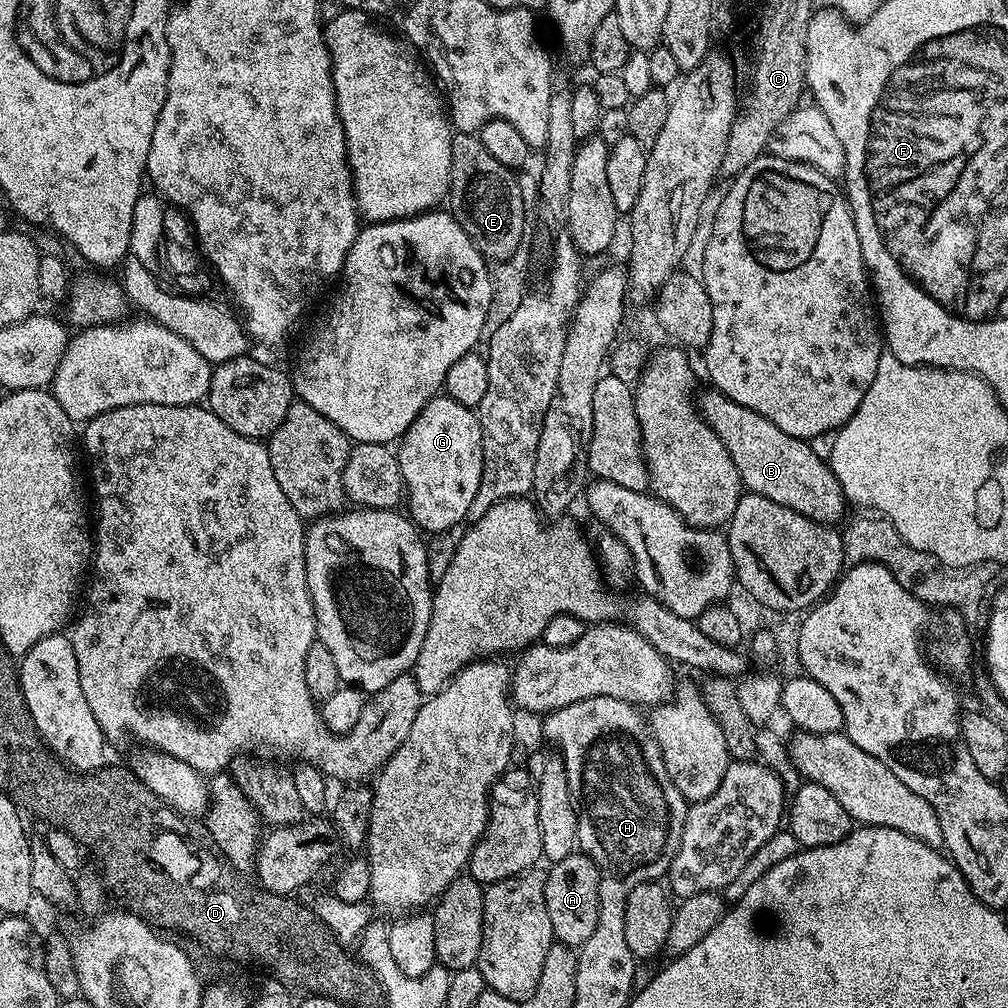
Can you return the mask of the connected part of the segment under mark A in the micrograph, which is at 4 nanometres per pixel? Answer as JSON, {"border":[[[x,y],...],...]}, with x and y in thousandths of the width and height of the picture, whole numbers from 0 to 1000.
{"border":[[[574,843],[564,844],[562,851],[551,854],[543,862],[540,871],[540,886],[542,887],[542,907],[546,907],[546,919],[551,936],[561,937],[563,940],[574,942],[589,927],[589,919],[593,919],[593,899],[595,898],[595,864],[585,850]]]}

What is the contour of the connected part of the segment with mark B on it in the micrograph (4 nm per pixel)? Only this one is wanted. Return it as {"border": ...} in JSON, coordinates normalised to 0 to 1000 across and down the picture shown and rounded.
{"border":[[[701,388],[695,393],[693,390],[693,411],[704,428],[716,435],[716,442],[720,442],[720,450],[724,450],[732,466],[735,481],[742,488],[764,494],[764,498],[772,498],[772,502],[784,502],[784,506],[808,518],[832,521],[839,497],[835,482],[820,455],[813,452],[803,438],[793,437],[772,427],[764,415],[756,415],[756,411],[728,399],[720,391]]]}

